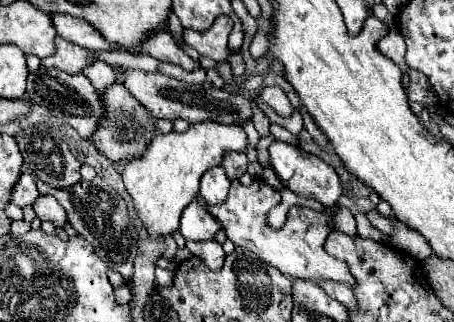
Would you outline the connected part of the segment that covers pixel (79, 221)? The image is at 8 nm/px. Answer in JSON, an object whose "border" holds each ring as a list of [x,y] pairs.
{"border":[[[96,176],[94,180],[82,180],[72,188],[52,188],[40,178],[36,178],[36,188],[40,194],[50,194],[60,202],[60,206],[68,214],[68,222],[72,224],[72,228],[94,246],[94,250],[108,264],[108,268],[122,274],[124,284],[130,288],[134,276],[134,256],[138,252],[138,246],[134,242],[138,240],[138,232],[130,222],[124,198],[114,188],[110,188],[100,176]]]}

